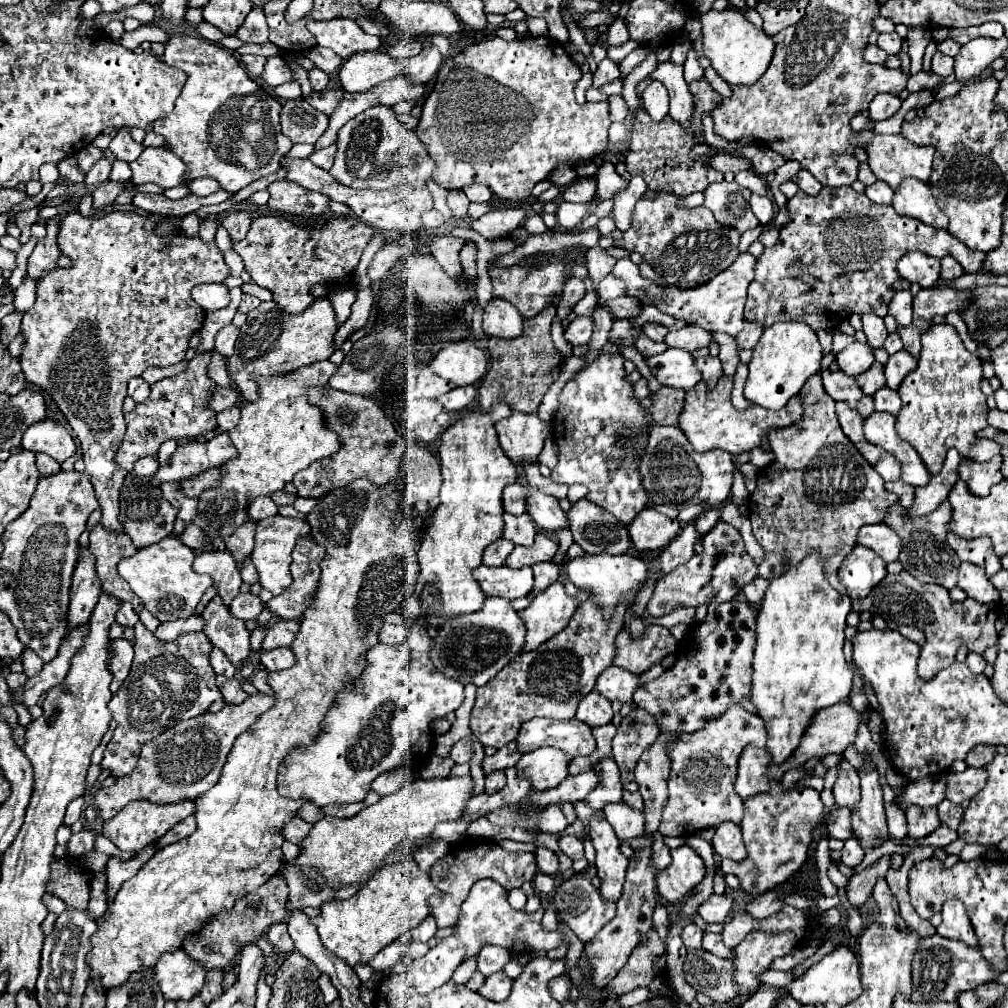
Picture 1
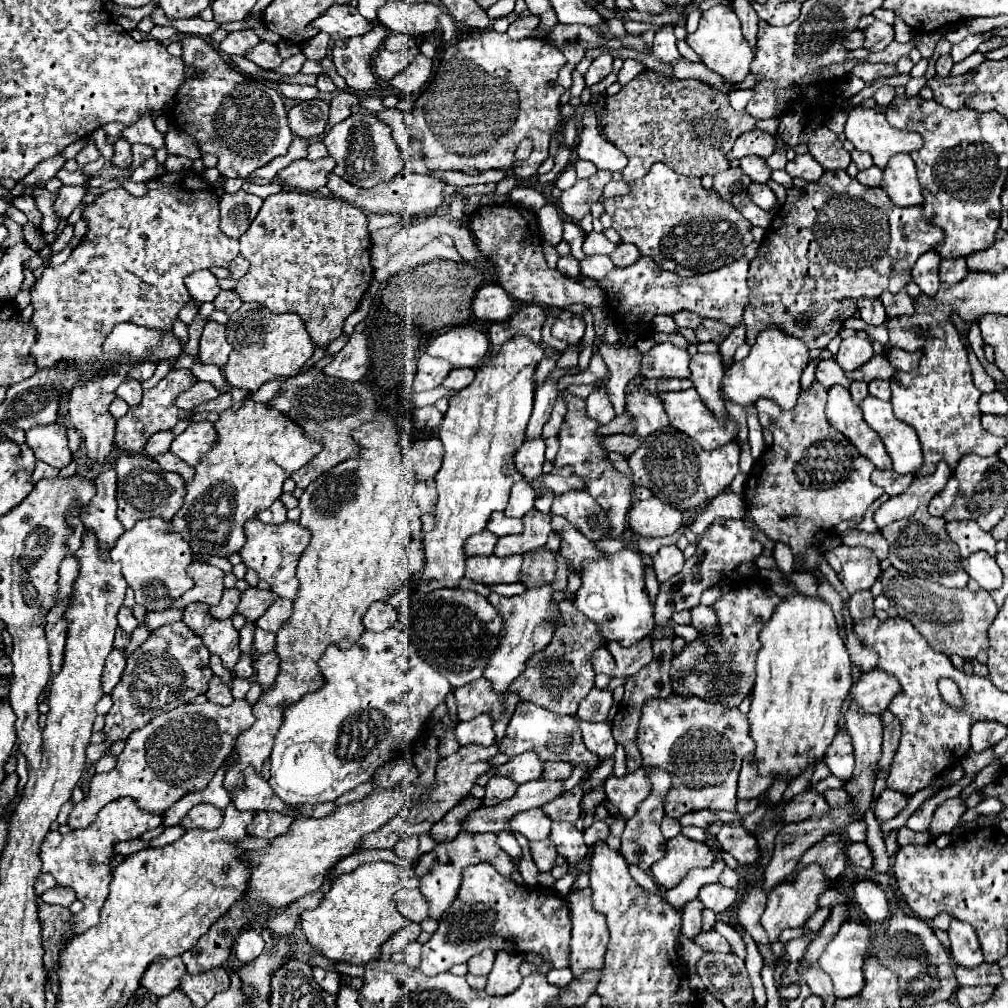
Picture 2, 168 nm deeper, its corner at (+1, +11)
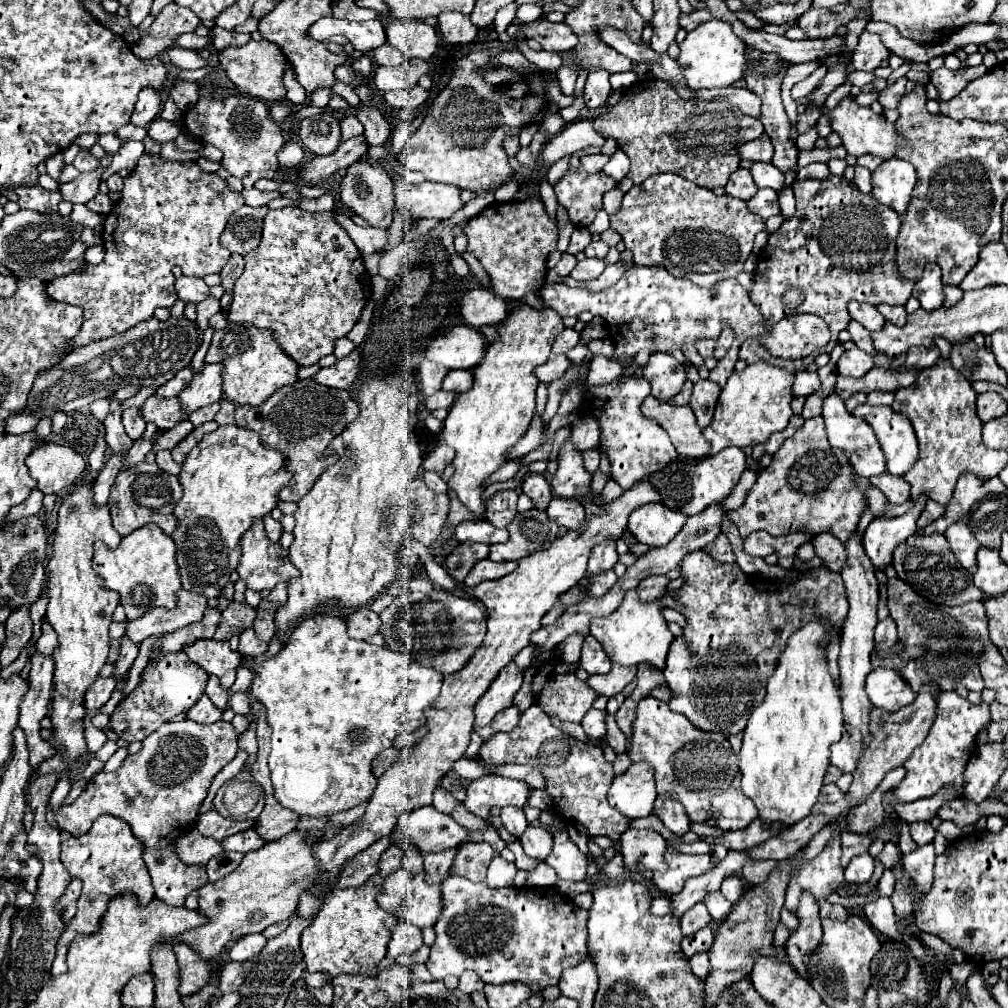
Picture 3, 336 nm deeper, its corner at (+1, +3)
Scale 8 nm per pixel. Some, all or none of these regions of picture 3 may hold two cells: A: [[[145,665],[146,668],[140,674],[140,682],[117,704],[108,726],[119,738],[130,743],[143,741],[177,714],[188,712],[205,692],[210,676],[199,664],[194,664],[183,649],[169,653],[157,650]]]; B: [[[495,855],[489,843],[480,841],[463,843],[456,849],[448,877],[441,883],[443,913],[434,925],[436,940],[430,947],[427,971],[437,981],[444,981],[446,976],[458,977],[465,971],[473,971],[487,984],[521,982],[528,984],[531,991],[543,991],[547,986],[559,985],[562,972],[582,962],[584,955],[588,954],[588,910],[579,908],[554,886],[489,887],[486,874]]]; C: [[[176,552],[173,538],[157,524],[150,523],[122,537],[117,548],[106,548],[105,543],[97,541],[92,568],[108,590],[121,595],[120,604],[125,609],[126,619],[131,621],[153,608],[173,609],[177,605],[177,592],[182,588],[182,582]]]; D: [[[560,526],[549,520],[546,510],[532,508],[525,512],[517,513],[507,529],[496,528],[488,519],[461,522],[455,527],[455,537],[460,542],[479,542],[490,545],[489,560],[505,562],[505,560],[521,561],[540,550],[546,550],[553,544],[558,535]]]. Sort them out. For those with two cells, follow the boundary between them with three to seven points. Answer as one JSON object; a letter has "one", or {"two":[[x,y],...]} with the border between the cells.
{"A":"one","B":{"two":[[448,875],[458,874],[473,881],[485,881]]},"C":"one","D":{"two":[[507,529],[509,533],[507,540],[490,545]]}}

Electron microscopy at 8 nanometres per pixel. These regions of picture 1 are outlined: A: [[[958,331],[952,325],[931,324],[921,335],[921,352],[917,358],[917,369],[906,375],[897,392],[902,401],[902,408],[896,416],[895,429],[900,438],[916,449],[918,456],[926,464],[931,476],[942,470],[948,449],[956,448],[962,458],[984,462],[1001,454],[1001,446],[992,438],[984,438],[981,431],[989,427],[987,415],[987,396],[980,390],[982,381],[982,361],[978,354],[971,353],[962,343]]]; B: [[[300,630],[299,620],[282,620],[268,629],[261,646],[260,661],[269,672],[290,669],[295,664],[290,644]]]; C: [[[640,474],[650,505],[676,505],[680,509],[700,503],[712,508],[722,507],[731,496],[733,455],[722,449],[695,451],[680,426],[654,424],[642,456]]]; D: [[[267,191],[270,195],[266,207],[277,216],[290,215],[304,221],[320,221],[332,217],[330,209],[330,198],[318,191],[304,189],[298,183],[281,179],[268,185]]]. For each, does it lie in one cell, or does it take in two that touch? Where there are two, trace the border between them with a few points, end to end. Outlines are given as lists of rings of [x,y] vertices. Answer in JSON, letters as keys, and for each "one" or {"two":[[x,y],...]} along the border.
{"A":"one","B":{"two":[[289,646],[278,646],[261,651]]},"C":"one","D":"one"}

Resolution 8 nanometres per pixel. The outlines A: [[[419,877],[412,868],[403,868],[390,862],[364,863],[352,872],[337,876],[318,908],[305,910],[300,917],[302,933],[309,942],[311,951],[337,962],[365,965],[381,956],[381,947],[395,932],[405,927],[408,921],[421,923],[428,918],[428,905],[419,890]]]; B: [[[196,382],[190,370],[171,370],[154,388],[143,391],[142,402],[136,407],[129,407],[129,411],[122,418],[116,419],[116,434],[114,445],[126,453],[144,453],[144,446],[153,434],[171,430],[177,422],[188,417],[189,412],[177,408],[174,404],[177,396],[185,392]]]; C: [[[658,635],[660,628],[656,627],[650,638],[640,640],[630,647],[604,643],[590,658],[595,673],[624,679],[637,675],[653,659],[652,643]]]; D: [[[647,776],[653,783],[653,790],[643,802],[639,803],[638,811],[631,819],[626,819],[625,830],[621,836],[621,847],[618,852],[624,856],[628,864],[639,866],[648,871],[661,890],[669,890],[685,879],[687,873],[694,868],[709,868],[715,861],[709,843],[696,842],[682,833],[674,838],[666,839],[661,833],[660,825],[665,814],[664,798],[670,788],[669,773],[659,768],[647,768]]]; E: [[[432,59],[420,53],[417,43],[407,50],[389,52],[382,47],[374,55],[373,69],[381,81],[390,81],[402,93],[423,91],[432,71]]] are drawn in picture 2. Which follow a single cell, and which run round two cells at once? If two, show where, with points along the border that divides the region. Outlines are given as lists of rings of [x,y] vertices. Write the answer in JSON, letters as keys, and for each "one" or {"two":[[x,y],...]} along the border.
{"A":{"two":[[417,887],[403,887],[393,897],[395,906],[408,920]]},"B":"one","C":{"two":[[603,645],[614,659],[615,667],[612,670],[612,676]]},"D":{"two":[[666,839],[665,855],[649,871]]},"E":{"two":[[420,53],[405,67],[389,80]]}}

